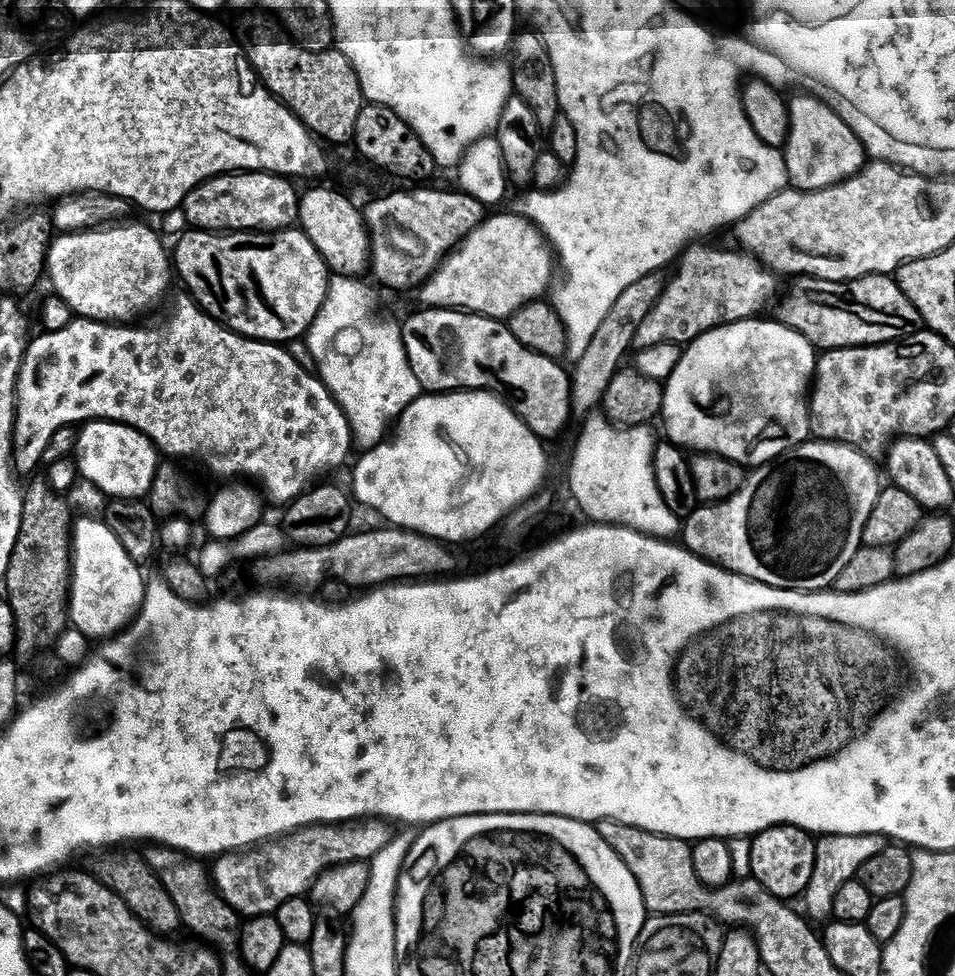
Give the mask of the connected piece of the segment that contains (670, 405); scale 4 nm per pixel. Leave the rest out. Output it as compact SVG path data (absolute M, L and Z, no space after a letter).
M760 319L724 324L687 345L678 366L664 384L662 421L675 447L693 448L696 454L711 454L751 466L771 465L792 449L809 443L812 436L810 389L814 384L818 350L803 334L787 328L779 319Z

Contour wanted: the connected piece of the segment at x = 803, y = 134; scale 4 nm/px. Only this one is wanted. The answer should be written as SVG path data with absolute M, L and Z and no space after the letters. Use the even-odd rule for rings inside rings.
M807 94L797 95L791 97L788 106L790 134L783 153L791 187L802 192L820 192L864 171L865 146L854 130L823 100Z

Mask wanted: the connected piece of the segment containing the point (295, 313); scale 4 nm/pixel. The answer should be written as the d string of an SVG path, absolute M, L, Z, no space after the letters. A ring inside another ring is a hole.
M188 230L174 248L174 268L193 292L195 303L209 316L219 318L232 331L249 340L287 345L305 335L318 318L328 297L330 271L326 261L303 230L283 232L234 232L217 234L203 230Z

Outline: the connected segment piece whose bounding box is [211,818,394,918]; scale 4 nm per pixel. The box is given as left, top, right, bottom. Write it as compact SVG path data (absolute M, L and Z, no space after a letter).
M383 818L314 824L265 843L251 853L253 856L245 864L240 864L239 855L221 855L215 861L216 868L214 864L211 869L212 878L220 897L241 917L267 916L279 910L282 902L304 896L321 872L341 864L372 861L390 846L394 839L392 828L393 825Z

